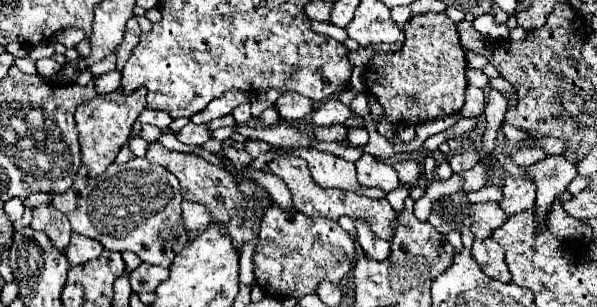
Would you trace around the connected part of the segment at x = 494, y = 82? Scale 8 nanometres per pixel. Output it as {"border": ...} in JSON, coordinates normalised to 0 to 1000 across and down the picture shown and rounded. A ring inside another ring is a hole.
{"border":[[[821,254],[821,280],[824,280],[827,293],[834,293],[834,300],[851,326],[851,352],[864,345],[864,332],[868,332],[868,319],[864,319],[864,293],[861,293],[844,254]]]}

